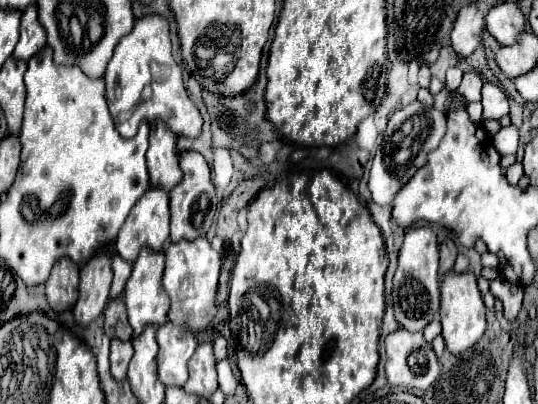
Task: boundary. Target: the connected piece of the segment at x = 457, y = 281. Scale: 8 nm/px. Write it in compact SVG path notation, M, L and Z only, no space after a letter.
M473 271L443 275L441 279L441 325L443 325L443 339L451 353L463 353L473 347L485 333L485 305L481 293L477 289L477 279Z

